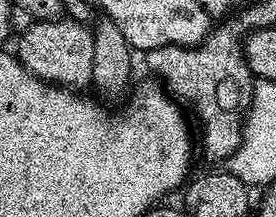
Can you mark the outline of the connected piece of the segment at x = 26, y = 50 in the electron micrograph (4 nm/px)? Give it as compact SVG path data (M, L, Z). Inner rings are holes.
M69 17L43 19L32 23L27 32L19 34L16 58L32 74L62 89L86 89L91 86L94 32L85 23Z

